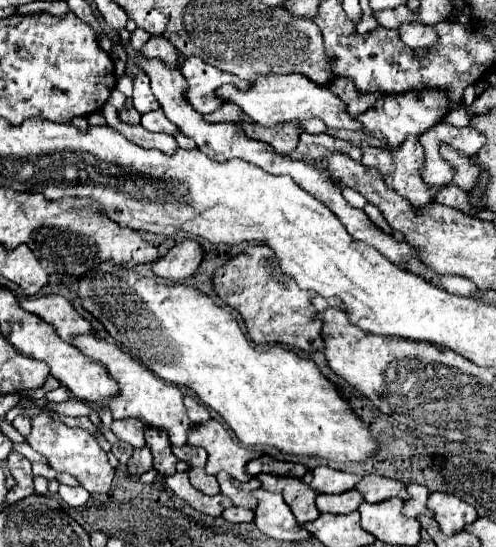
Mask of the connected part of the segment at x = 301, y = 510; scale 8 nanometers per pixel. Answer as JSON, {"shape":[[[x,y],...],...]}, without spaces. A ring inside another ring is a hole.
{"shape":[[[261,473],[257,477],[261,481],[261,485],[267,491],[275,491],[281,493],[285,503],[291,507],[297,523],[307,523],[319,517],[319,511],[315,507],[315,497],[317,491],[313,487],[309,487],[307,483],[303,483],[297,477],[277,477],[277,475],[269,475],[269,473]]]}

